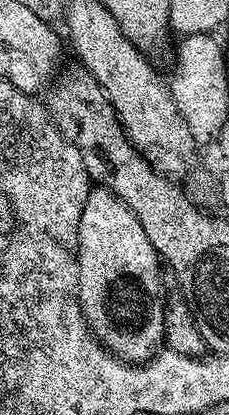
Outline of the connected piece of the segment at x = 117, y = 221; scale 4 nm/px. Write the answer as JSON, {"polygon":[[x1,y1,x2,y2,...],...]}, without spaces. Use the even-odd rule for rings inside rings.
{"polygon":[[96,185,81,208,81,224,77,232,79,245,79,303,87,321,87,327,99,339,105,349,121,362,142,364,150,362,165,346,165,289,159,275,161,259,149,244,141,220,116,194,106,186]]}

